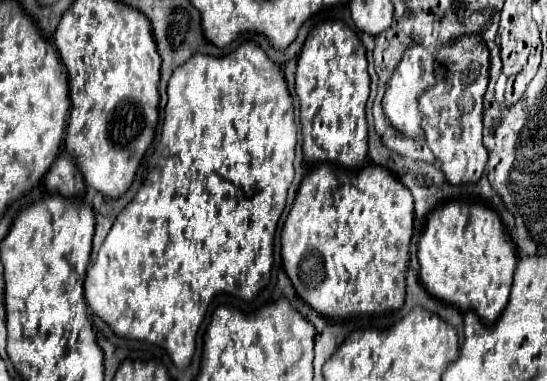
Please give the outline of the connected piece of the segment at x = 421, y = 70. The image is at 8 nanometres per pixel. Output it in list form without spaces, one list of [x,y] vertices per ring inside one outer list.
[[[410,44],[402,52],[402,60],[398,62],[398,66],[396,66],[396,70],[388,82],[386,94],[384,94],[384,112],[390,118],[390,122],[394,124],[394,128],[398,128],[400,132],[404,132],[408,136],[420,136],[422,134],[416,98],[418,98],[418,94],[422,94],[422,90],[426,90],[432,84],[434,84],[432,52],[426,50],[422,44]]]

